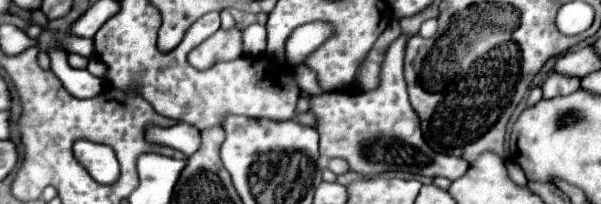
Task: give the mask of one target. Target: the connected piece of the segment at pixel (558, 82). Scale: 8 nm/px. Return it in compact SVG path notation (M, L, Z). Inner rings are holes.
M553 71L547 81L543 83L543 97L551 99L557 95L571 95L581 87L579 79L573 79L571 75L561 75L557 71Z

